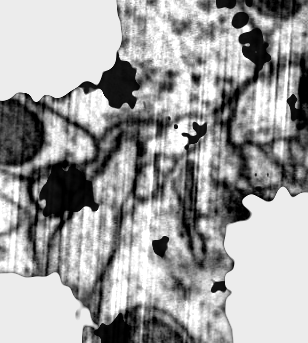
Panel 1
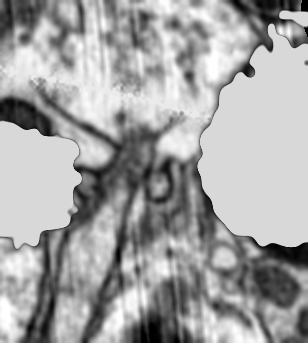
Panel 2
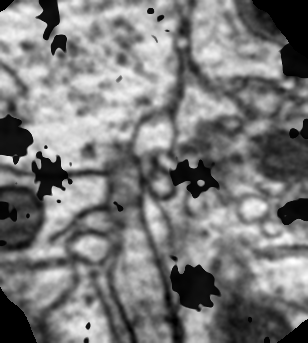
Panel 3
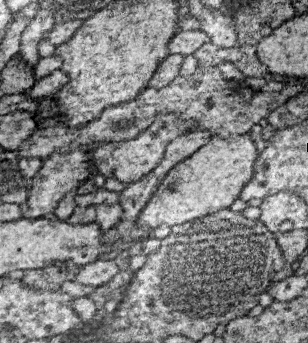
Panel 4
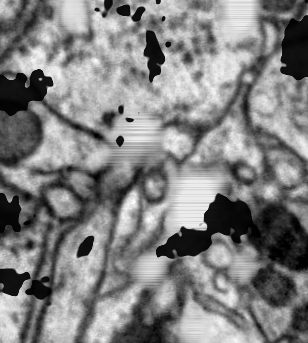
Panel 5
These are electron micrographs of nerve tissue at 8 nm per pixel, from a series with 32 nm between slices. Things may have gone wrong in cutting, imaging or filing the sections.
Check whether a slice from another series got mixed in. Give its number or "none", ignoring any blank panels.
4

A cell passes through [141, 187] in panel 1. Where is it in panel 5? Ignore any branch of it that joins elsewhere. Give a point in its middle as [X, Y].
[155, 186]

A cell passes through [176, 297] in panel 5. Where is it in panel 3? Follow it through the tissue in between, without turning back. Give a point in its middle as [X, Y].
[230, 272]

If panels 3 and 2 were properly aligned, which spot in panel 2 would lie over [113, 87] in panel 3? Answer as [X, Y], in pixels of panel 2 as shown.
[157, 78]

